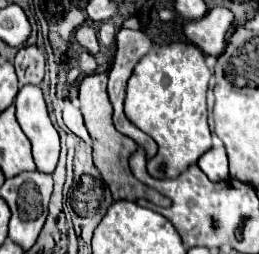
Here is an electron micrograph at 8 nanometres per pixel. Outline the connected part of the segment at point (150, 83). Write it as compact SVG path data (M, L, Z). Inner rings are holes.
M192 43L154 45L134 67L126 87L124 115L158 143L156 157L148 161L148 173L152 177L178 177L212 147L206 121L206 89L210 77L204 53Z

